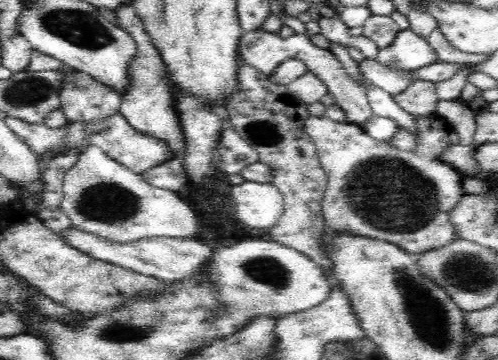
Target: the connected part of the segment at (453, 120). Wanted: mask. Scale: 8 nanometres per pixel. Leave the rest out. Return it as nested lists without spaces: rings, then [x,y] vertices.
[[[459,97],[439,101],[438,105],[441,115],[455,127],[461,136],[461,144],[471,144],[476,129],[476,114],[470,103]]]

